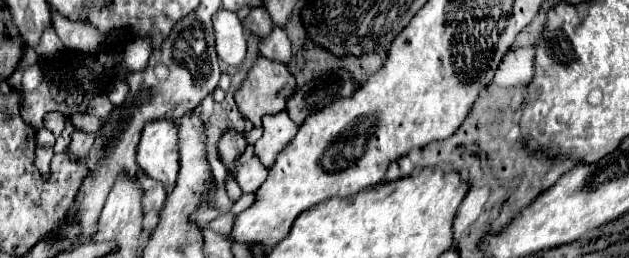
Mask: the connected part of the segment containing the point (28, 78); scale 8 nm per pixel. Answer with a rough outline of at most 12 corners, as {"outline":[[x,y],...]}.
{"outline":[[41,64],[23,74],[23,90],[33,92],[41,82]]}

